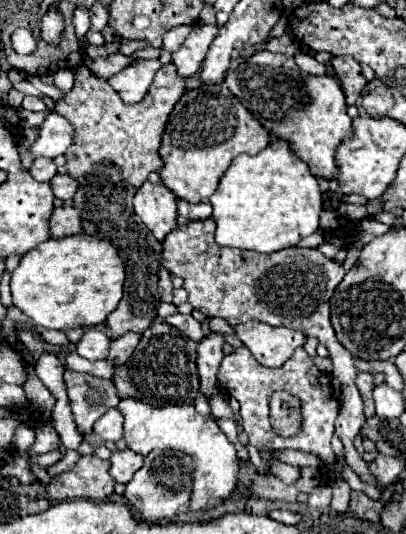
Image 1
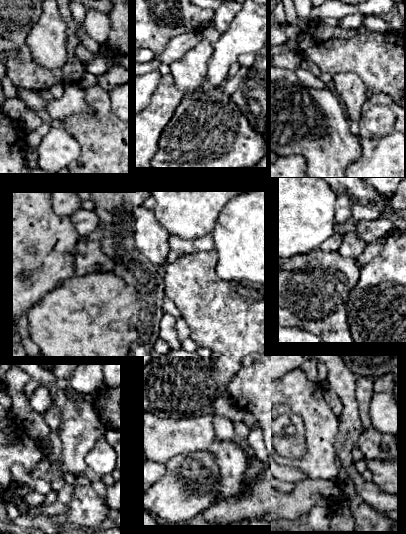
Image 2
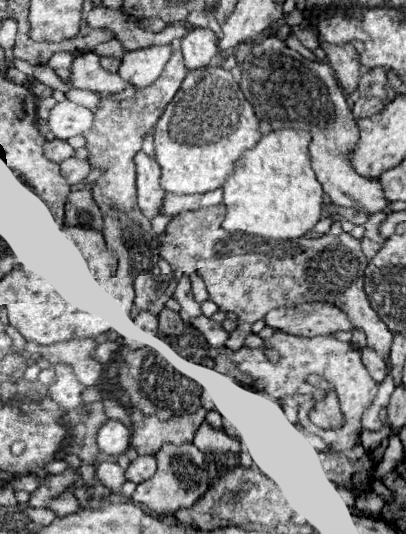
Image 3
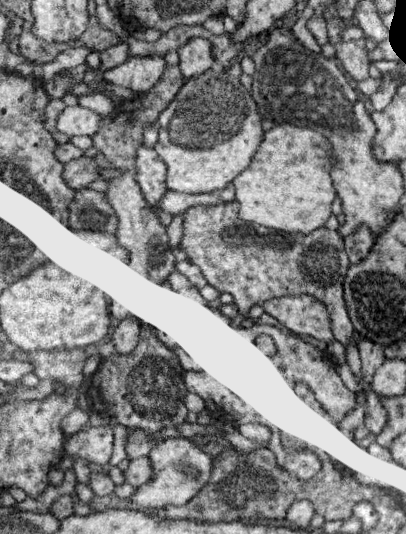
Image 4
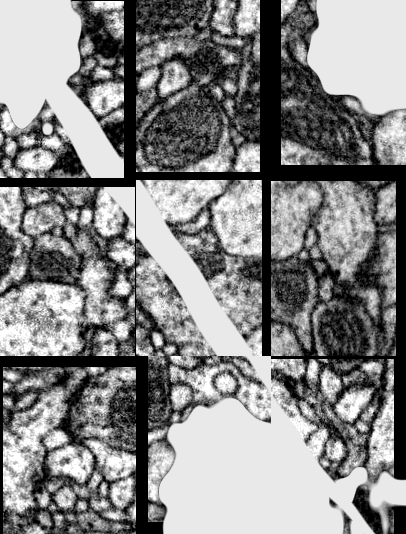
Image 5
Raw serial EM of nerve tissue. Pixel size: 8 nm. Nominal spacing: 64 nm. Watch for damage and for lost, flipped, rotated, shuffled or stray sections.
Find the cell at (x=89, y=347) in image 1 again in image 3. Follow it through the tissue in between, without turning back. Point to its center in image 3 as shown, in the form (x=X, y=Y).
(x=106, y=352)

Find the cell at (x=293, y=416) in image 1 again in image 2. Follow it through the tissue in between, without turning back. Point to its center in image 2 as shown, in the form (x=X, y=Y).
(x=294, y=446)

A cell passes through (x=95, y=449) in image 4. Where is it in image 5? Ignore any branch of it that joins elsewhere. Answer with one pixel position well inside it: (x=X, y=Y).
(x=74, y=460)

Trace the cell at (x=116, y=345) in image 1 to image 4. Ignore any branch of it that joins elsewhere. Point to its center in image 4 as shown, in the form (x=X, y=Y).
(x=126, y=339)

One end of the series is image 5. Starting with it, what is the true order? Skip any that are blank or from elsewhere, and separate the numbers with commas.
5, 4, 3, 2, 1

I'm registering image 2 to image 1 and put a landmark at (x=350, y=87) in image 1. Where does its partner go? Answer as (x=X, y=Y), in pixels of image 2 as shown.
(x=352, y=104)

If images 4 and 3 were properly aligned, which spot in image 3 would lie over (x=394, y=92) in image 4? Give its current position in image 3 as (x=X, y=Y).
(x=383, y=99)

